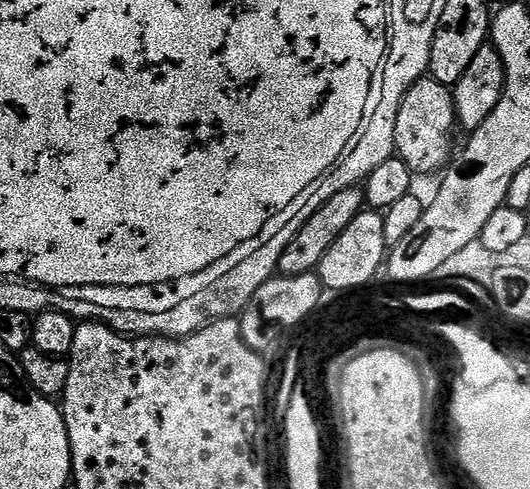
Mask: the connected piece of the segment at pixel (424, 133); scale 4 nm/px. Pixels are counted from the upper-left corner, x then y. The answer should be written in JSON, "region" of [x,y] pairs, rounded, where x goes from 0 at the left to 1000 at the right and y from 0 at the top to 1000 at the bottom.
{"region":[[[809,153],[794,157],[770,186],[770,194],[762,194],[758,217],[747,235],[743,311],[762,333],[770,333],[770,342],[785,358],[832,356],[851,335],[858,311],[857,264],[860,266],[860,233],[851,176],[834,174]]]}

